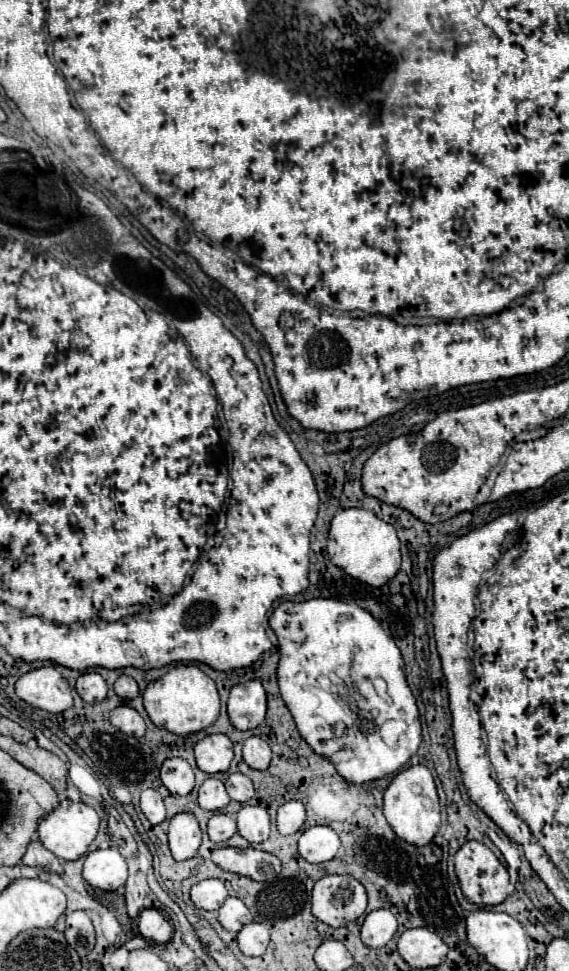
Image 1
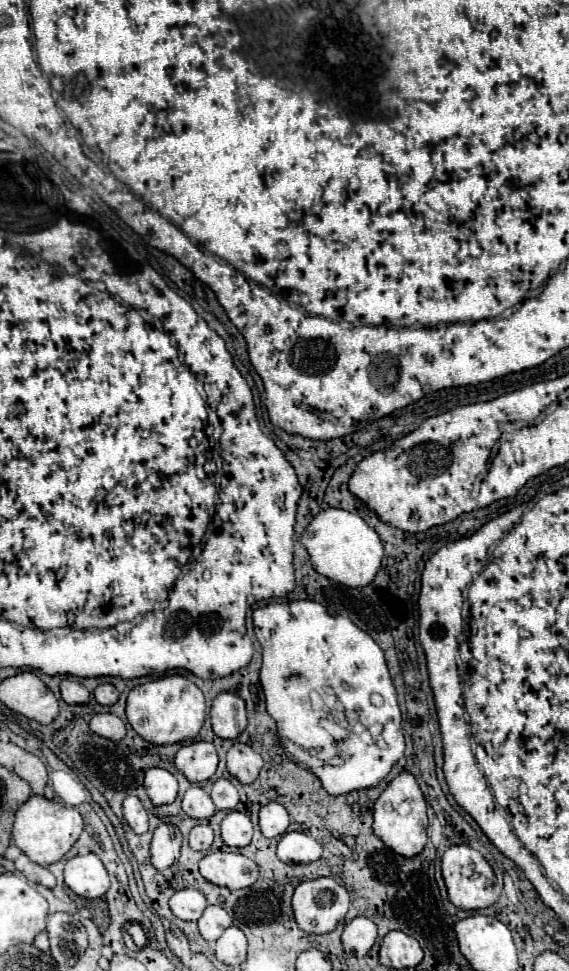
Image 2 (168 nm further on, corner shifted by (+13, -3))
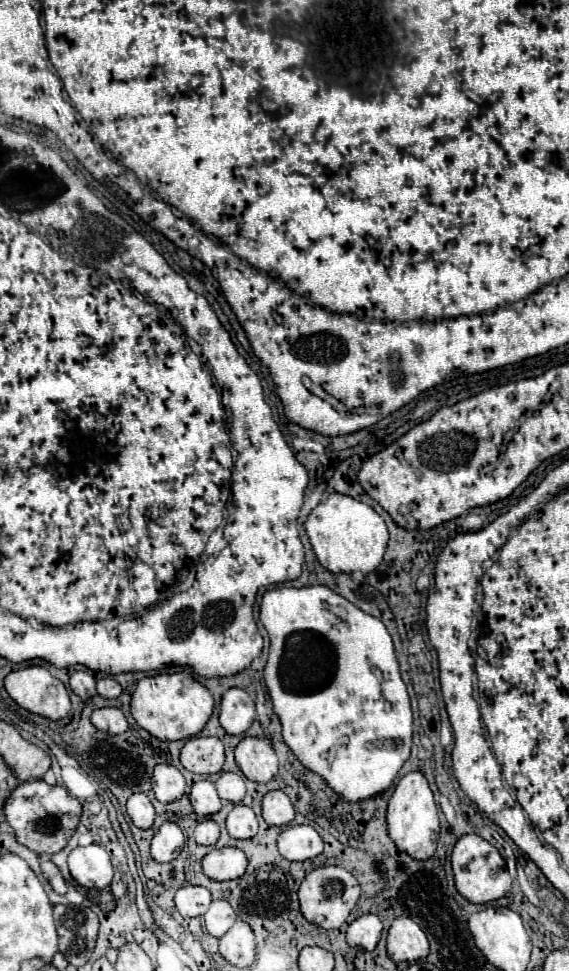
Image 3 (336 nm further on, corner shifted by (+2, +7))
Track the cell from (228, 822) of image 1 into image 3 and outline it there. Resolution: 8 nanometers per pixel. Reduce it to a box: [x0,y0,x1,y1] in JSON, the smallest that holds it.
[195,818,219,846]

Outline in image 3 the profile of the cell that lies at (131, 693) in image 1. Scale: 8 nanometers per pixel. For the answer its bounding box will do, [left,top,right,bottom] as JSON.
[97,678,123,698]

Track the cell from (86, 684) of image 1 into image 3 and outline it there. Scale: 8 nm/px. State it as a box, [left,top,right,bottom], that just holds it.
[69,670,97,700]

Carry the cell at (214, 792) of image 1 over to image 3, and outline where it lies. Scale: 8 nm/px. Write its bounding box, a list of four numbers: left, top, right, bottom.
[189,780,223,816]

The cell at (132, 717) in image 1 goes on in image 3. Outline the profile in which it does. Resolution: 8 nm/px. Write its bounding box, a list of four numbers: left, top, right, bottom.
[91,708,127,734]

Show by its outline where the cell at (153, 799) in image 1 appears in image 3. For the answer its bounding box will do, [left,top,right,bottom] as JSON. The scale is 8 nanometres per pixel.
[127,792,155,828]

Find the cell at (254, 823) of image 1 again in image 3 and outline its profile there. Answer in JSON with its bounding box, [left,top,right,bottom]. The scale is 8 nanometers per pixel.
[227,804,259,838]

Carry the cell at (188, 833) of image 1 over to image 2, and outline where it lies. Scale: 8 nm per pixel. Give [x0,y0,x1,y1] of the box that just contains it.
[150,824,182,870]

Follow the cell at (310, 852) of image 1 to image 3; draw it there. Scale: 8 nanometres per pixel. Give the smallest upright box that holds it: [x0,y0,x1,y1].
[277,824,323,862]

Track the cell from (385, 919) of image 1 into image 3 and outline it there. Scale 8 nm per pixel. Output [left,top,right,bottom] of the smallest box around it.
[347,914,383,950]

